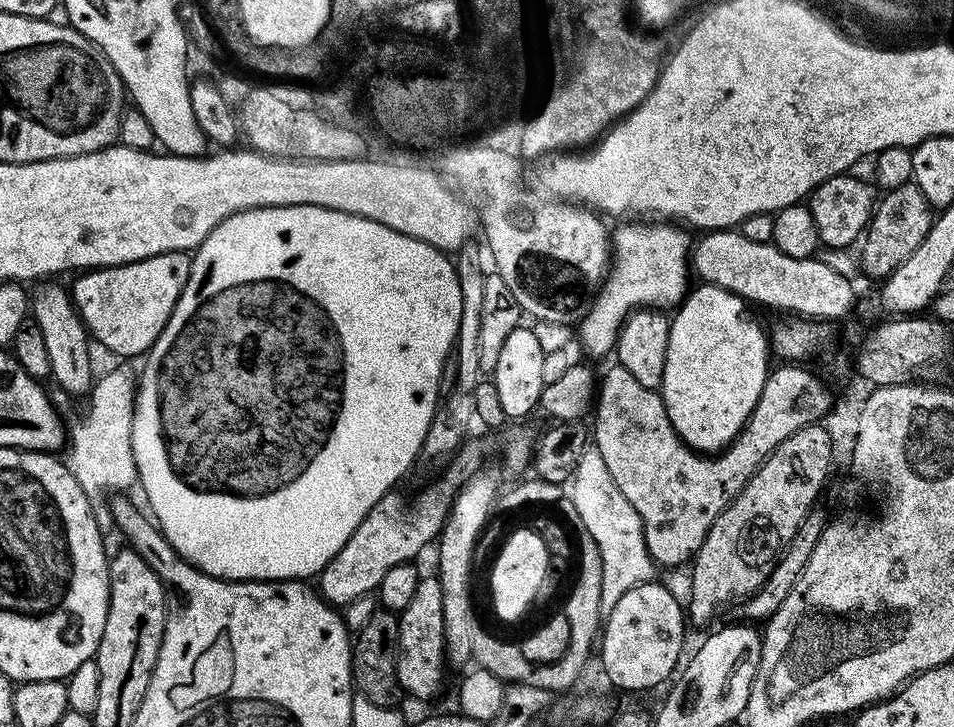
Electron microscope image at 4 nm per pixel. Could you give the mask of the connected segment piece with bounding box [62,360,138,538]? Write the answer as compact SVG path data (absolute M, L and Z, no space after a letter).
M122 360L116 364L118 365L95 381L96 400L92 404L92 410L88 417L82 417L80 424L75 426L75 432L70 436L70 447L62 456L71 476L82 486L83 493L90 502L95 525L102 538L108 537L115 529L110 502L107 495L103 495L104 492L108 491L110 494L126 490L124 488L132 484L134 486L138 478L132 442L138 368L130 360Z

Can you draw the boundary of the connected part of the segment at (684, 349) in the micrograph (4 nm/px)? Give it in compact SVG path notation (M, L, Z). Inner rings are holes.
M700 290L692 292L684 300L684 305L671 317L668 326L668 353L664 367L662 395L674 430L689 448L705 454L716 454L728 447L736 435L744 428L758 394L770 371L770 336L760 329L760 324L751 316L749 305L741 296L733 292Z

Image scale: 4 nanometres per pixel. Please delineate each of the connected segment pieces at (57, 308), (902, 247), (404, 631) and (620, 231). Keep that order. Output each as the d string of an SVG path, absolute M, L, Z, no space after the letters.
M44 282L40 288L30 296L30 316L42 330L42 338L46 341L46 350L50 354L51 379L59 387L71 394L73 397L80 396L84 391L91 389L94 384L92 376L92 352L88 349L90 337L84 326L84 320L76 310L72 302L69 289L64 288L60 282Z
M914 182L899 184L896 188L889 188L879 197L872 214L872 221L862 237L864 249L860 252L860 264L868 276L873 276L876 282L883 281L918 246L922 246L922 238L930 230L934 219L934 209L930 202L926 202L926 194L922 194L920 187Z
M425 575L410 598L410 606L399 613L400 639L396 650L396 677L401 689L420 700L436 696L444 688L444 623L442 622L442 586L435 575Z
M624 222L610 236L610 269L595 298L576 328L576 338L592 356L608 355L615 349L617 334L625 320L642 308L668 310L686 294L690 281L692 238L689 231L670 222Z

